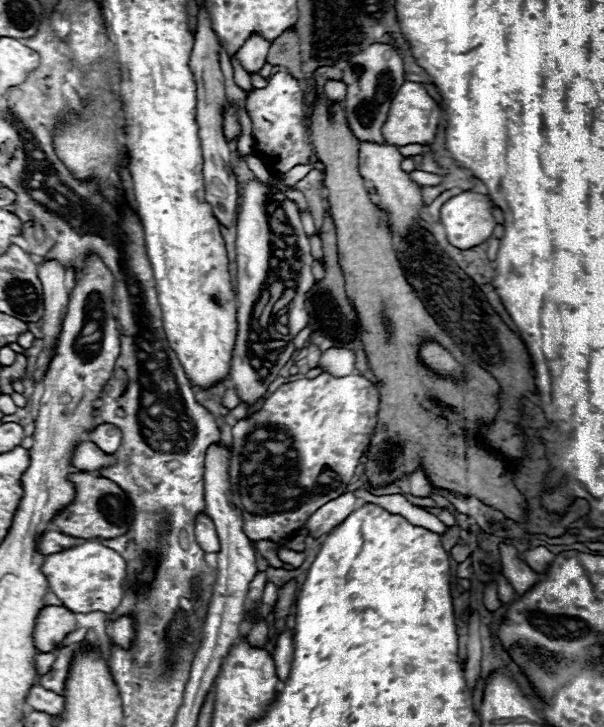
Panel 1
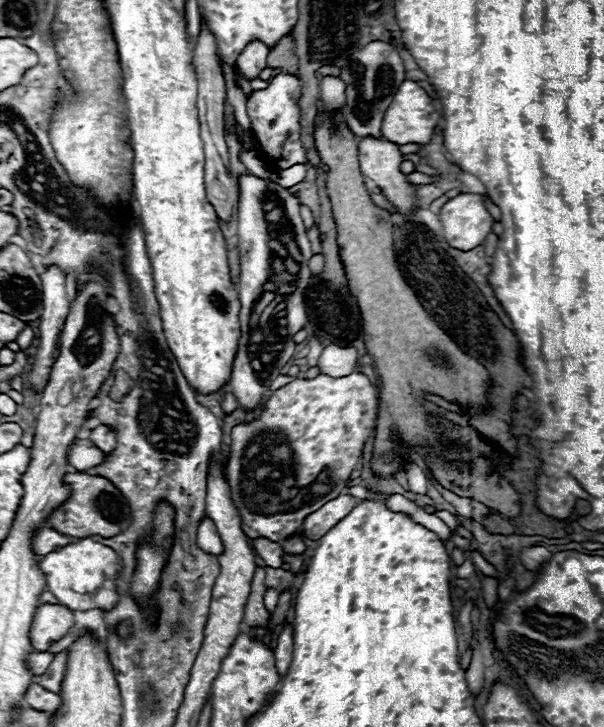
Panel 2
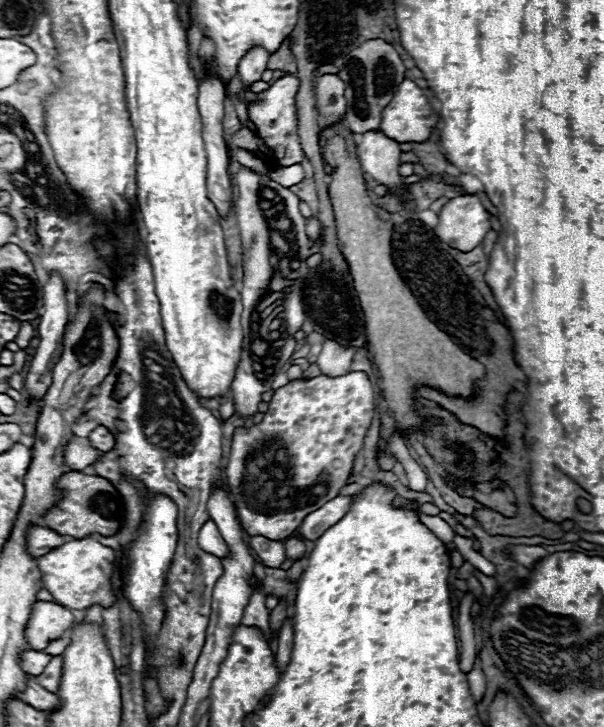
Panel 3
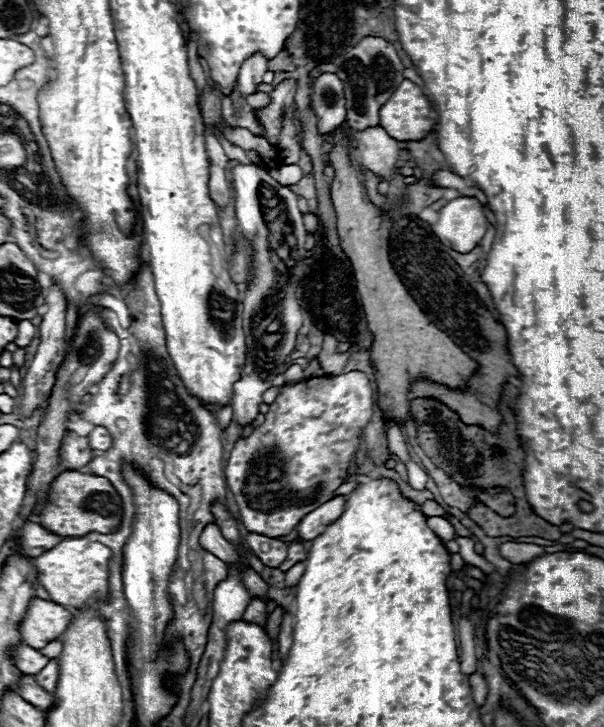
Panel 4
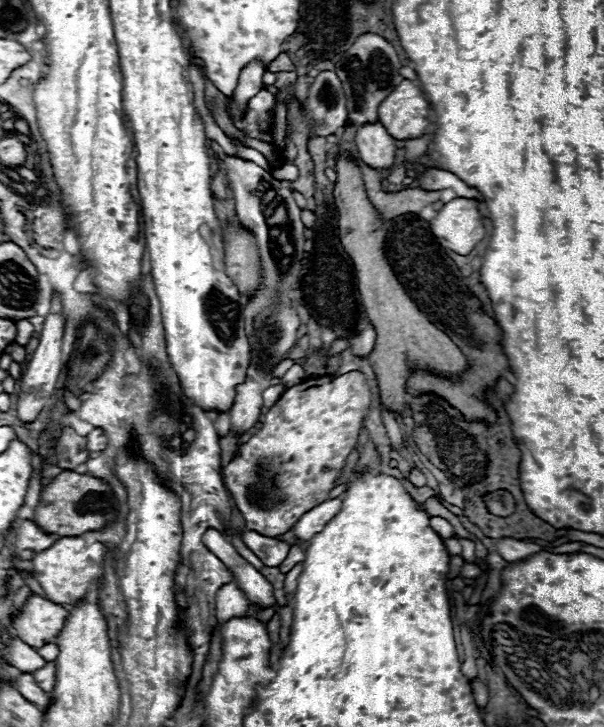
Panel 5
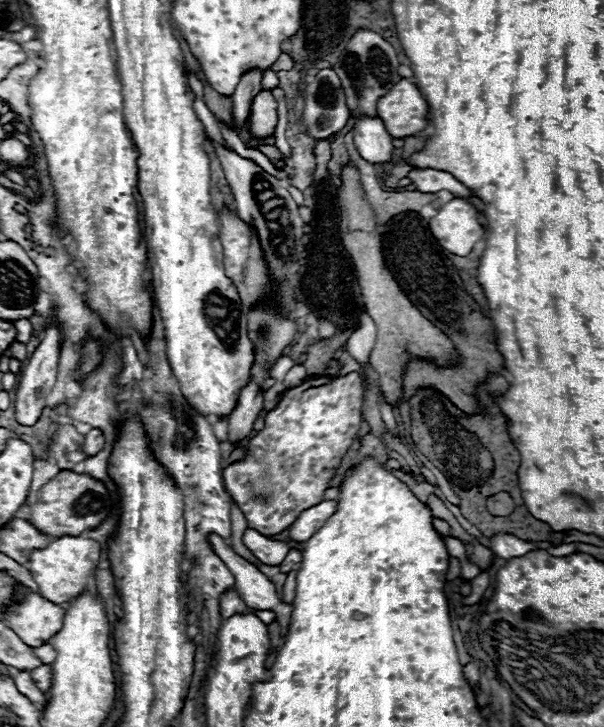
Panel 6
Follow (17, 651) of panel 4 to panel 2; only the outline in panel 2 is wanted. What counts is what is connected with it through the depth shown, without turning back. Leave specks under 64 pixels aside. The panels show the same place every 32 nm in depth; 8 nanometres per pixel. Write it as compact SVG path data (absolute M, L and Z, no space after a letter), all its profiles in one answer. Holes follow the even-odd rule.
M30 652L26 662L28 662L30 672L34 672L38 676L38 674L46 672L48 664L52 662L52 658L54 658L54 654L48 654L48 652Z

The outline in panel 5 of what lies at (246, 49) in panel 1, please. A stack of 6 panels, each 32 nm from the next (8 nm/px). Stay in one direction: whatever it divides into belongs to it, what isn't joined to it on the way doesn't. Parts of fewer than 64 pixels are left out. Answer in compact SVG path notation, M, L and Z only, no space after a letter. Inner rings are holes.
M250 62L240 72L240 80L238 80L238 86L234 90L234 102L236 102L238 110L240 110L240 114L244 112L248 100L262 90L262 76L264 76L264 72L266 72L266 68L260 62Z

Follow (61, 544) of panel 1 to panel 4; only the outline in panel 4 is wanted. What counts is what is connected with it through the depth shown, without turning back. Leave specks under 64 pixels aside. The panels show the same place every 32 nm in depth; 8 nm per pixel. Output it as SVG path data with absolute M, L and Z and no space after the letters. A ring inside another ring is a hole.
M26 520L22 526L22 532L20 532L20 552L26 558L34 558L34 556L40 556L42 552L50 550L54 544L58 544L58 540L62 540L62 538L44 530L36 522Z

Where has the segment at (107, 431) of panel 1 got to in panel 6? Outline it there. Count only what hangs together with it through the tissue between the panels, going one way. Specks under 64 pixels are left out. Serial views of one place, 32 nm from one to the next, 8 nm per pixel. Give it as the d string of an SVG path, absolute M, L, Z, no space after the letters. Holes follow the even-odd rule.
M94 428L94 430L90 430L90 432L84 436L84 446L82 446L82 450L84 450L88 456L94 456L94 454L98 454L98 452L104 448L104 444L106 444L106 440L104 440L102 432Z

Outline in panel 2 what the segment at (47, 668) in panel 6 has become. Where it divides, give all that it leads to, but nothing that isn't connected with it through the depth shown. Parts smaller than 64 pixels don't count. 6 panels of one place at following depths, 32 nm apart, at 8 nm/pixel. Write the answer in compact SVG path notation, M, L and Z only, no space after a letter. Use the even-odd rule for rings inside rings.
M60 652L60 654L54 656L48 670L40 676L35 676L33 681L40 684L42 688L50 690L50 692L60 692L60 684L62 684L62 678L64 678L64 668L66 668L66 652Z

